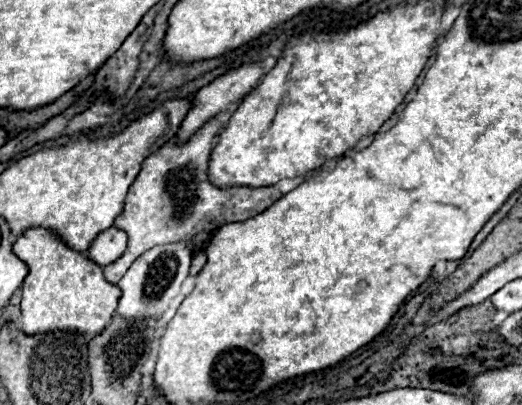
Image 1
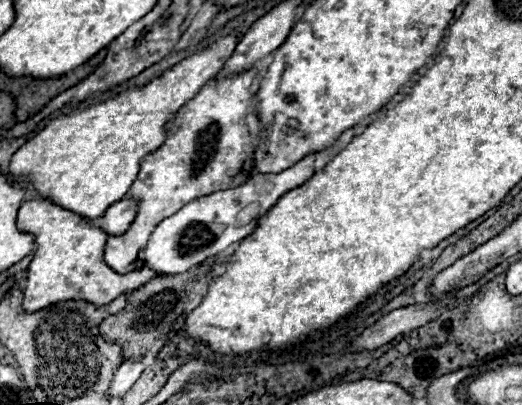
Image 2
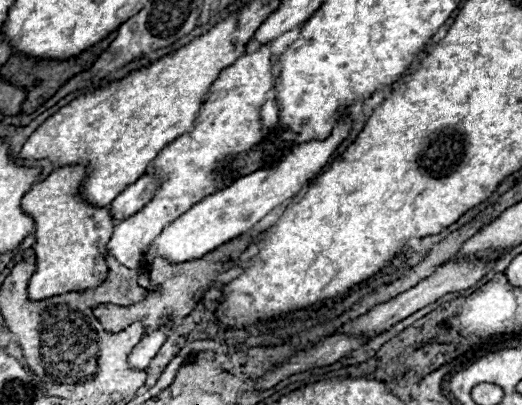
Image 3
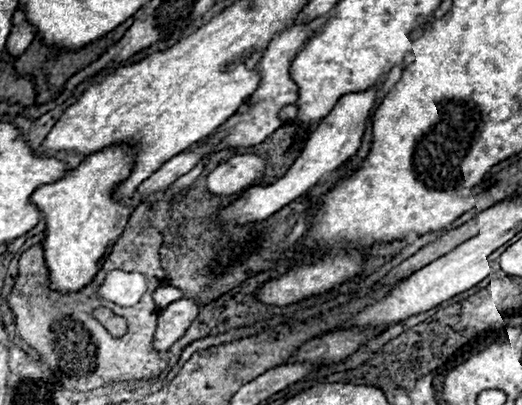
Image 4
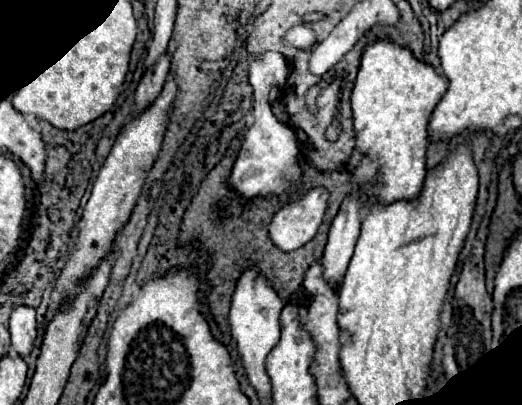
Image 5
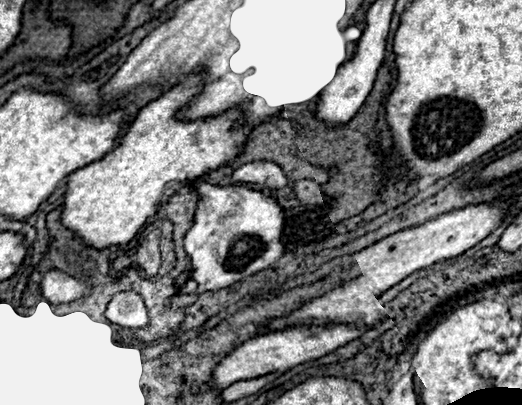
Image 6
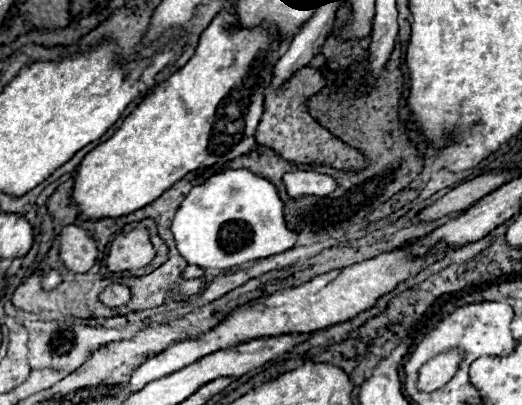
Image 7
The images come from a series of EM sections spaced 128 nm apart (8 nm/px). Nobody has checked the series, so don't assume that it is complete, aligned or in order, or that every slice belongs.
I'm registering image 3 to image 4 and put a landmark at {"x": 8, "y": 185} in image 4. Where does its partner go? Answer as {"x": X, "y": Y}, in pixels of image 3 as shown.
{"x": 5, "y": 177}

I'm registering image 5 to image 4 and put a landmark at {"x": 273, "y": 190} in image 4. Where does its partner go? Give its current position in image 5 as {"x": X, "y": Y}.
{"x": 267, "y": 224}

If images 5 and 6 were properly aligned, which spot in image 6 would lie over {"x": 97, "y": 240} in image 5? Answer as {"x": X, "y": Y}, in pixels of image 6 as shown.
{"x": 406, "y": 267}

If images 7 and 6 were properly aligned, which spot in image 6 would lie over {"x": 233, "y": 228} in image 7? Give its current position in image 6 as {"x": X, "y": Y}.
{"x": 239, "y": 238}

